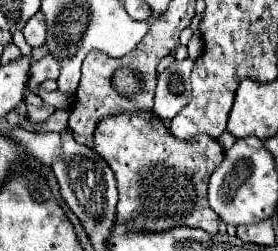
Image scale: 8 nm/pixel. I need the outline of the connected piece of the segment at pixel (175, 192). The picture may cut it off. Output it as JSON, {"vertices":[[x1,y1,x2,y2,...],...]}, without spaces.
{"vertices":[[126,112,104,118,94,132,92,138,92,150,96,150,112,168,116,182,118,182,118,208,116,208,116,224,124,224,136,232,164,232,176,226,190,226,190,228,202,228,210,234,218,232,220,218,216,212,208,206,206,200,206,188,208,178,214,172,214,168,222,162,224,150,218,144,218,140,198,134,190,140,178,140,170,134,170,130,164,126,164,122,154,116,154,112]]}

